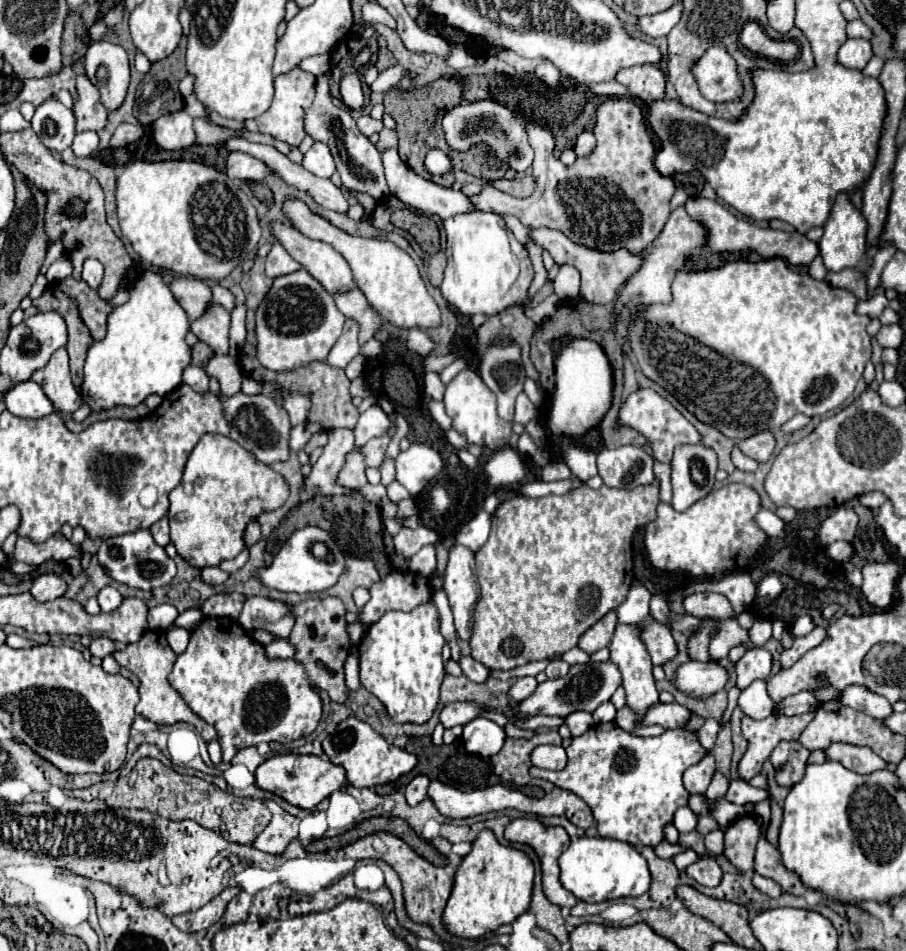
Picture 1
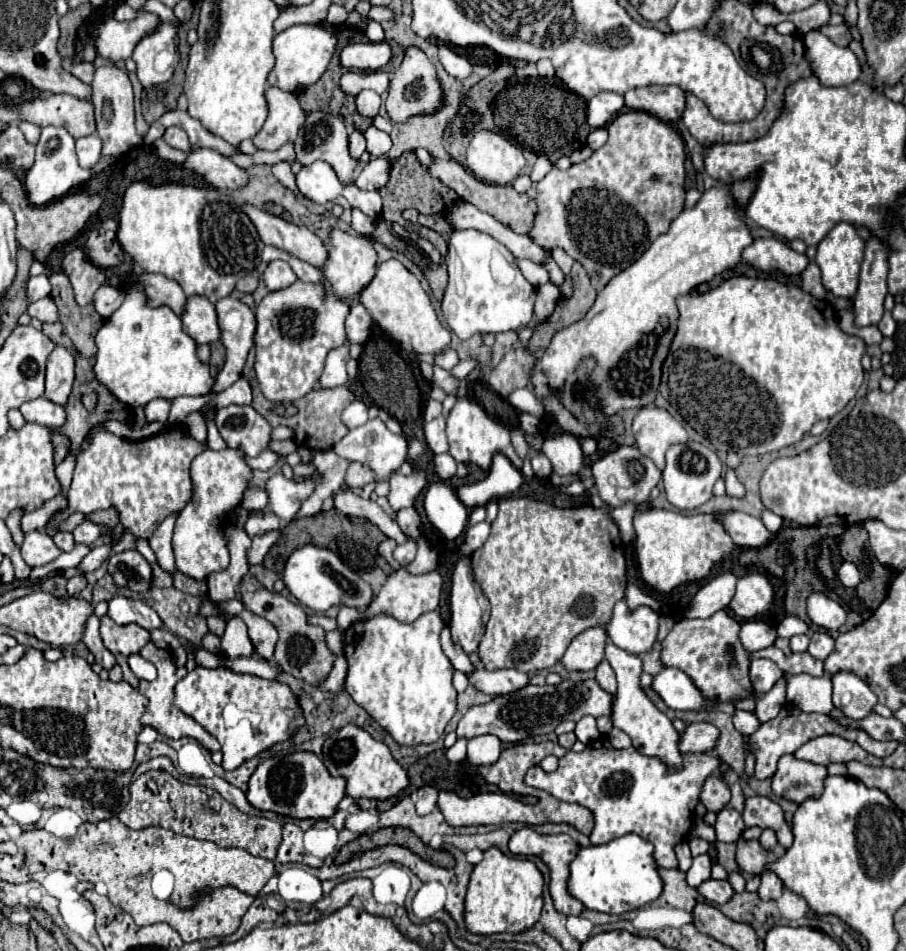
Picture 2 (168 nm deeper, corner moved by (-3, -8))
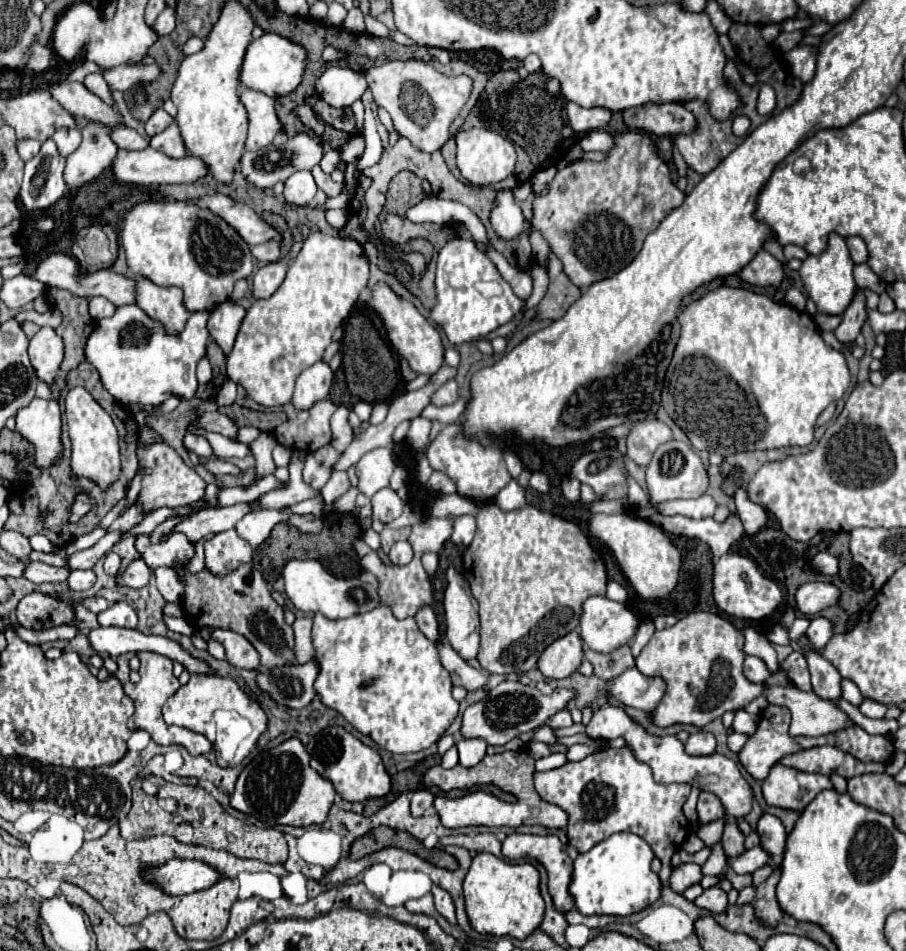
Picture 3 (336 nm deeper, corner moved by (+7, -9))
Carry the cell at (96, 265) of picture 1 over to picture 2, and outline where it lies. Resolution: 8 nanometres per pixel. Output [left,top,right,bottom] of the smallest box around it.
[93,285,123,317]

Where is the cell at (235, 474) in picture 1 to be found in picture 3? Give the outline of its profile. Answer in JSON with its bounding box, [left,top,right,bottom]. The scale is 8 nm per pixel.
[135,534,195,568]

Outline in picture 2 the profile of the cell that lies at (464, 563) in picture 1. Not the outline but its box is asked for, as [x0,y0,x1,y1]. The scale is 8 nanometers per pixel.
[449,557,490,653]

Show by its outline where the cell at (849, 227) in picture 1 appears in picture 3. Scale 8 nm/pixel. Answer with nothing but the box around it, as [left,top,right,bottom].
[799,234,857,314]

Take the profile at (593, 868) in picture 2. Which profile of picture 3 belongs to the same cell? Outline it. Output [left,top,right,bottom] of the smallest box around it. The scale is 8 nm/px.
[569,832,661,916]

